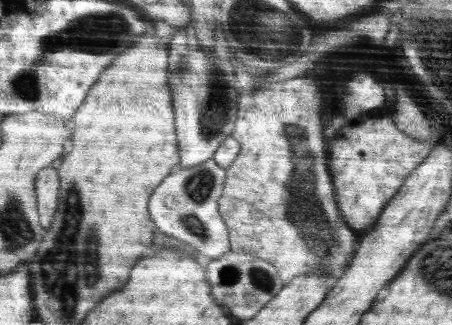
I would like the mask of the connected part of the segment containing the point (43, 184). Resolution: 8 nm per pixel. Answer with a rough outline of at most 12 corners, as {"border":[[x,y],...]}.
{"border":[[46,167],[37,179],[44,227],[60,205],[60,173]]}

